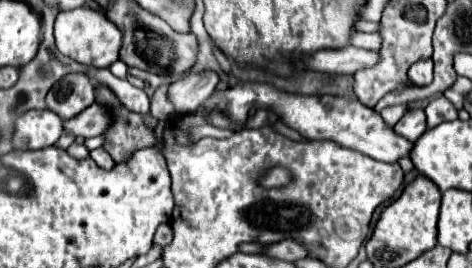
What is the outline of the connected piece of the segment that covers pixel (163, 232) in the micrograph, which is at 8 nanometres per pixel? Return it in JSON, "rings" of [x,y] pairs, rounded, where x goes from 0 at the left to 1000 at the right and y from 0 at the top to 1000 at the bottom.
{"rings":[[[339,836],[335,858],[331,858],[331,873],[326,873],[326,910],[335,910],[335,918],[347,925],[352,910],[360,910],[360,888],[364,888],[360,836]]]}

